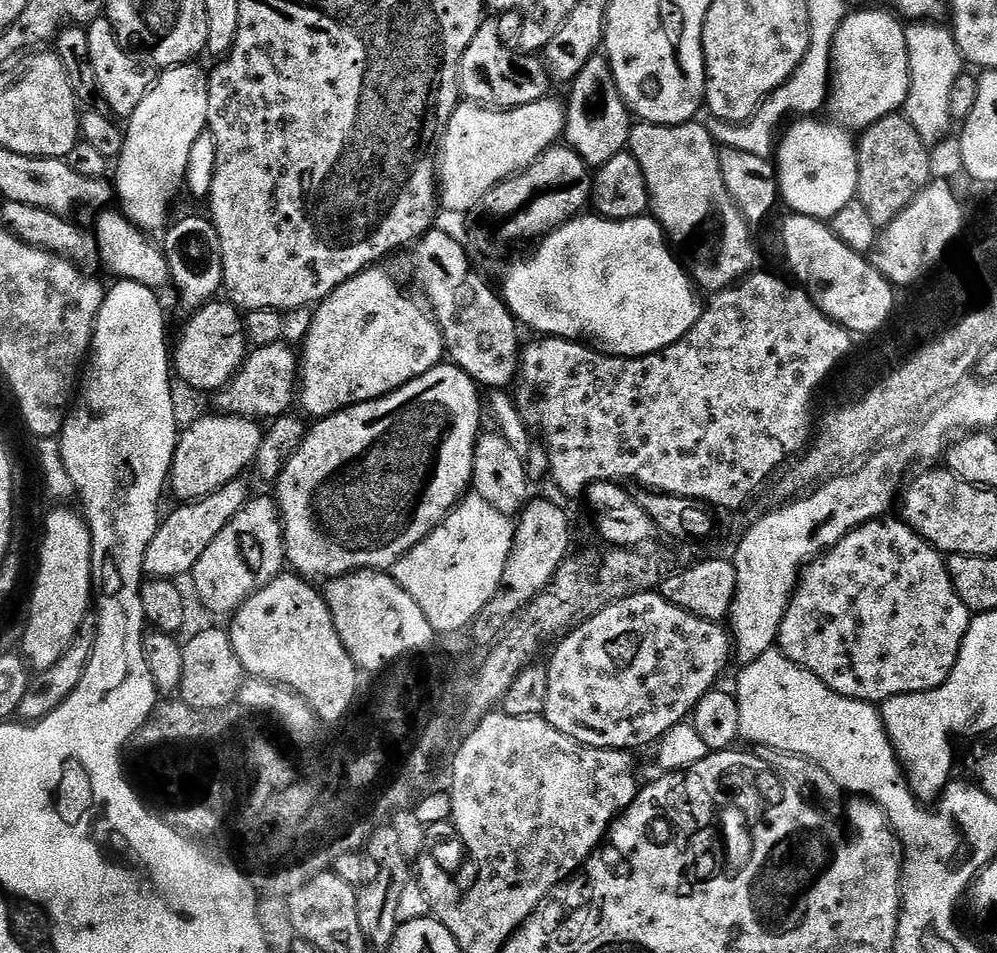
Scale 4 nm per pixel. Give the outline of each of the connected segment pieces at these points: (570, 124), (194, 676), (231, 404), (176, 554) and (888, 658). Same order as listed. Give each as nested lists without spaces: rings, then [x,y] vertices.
[[[597,54],[588,59],[570,88],[570,102],[567,101],[565,111],[565,143],[575,149],[589,167],[600,167],[629,147],[627,144],[634,134],[632,111],[618,90],[605,55]]]
[[[215,626],[183,645],[184,667],[178,696],[190,706],[224,707],[236,699],[240,693],[240,685],[246,679],[244,667],[240,664],[238,654],[235,653],[232,645],[232,637],[225,629],[223,632],[221,628]]]
[[[287,342],[266,344],[257,347],[255,351],[257,352],[253,351],[247,357],[240,372],[218,392],[215,399],[220,408],[217,409],[224,414],[272,422],[277,417],[287,416],[293,411],[298,400],[298,381],[302,376],[302,364],[298,359],[298,352],[295,352]]]
[[[237,478],[222,486],[217,492],[212,492],[200,500],[181,503],[172,513],[163,517],[158,531],[154,534],[154,542],[150,542],[150,550],[146,550],[145,573],[152,578],[173,579],[178,574],[191,572],[202,558],[206,548],[214,542],[214,538],[250,499],[248,488],[243,479]]]
[[[892,519],[872,520],[848,532],[846,538],[842,538],[842,542],[838,542],[817,560],[805,564],[803,572],[800,573],[800,581],[796,584],[796,592],[792,595],[790,606],[782,618],[778,641],[779,651],[783,652],[786,658],[790,658],[790,662],[813,672],[827,688],[851,700],[862,700],[873,706],[895,696],[909,696],[912,692],[929,692],[942,686],[946,678],[950,678],[950,670],[954,670],[954,662],[958,662],[960,647],[973,617],[966,602],[962,602],[962,598],[958,598],[954,590],[945,557],[928,541],[923,540],[910,525],[904,523],[903,519]]]

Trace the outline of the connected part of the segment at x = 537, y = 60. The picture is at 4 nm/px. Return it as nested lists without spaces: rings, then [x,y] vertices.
[[[488,22],[481,24],[478,34],[474,34],[474,42],[470,42],[470,46],[466,46],[466,54],[462,54],[460,63],[461,93],[471,103],[497,110],[521,108],[545,99],[549,95],[548,84],[550,85],[550,73],[545,61],[539,55],[529,54],[527,51],[517,50],[515,47],[513,47],[514,49],[507,48],[503,38],[500,37],[499,30],[491,28],[490,24]]]

